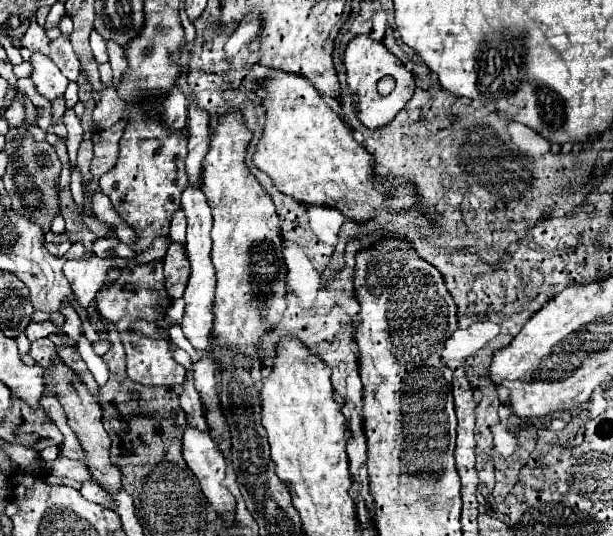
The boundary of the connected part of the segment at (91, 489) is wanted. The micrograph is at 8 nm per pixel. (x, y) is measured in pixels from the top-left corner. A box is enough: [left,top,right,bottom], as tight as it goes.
[81,483,111,509]

